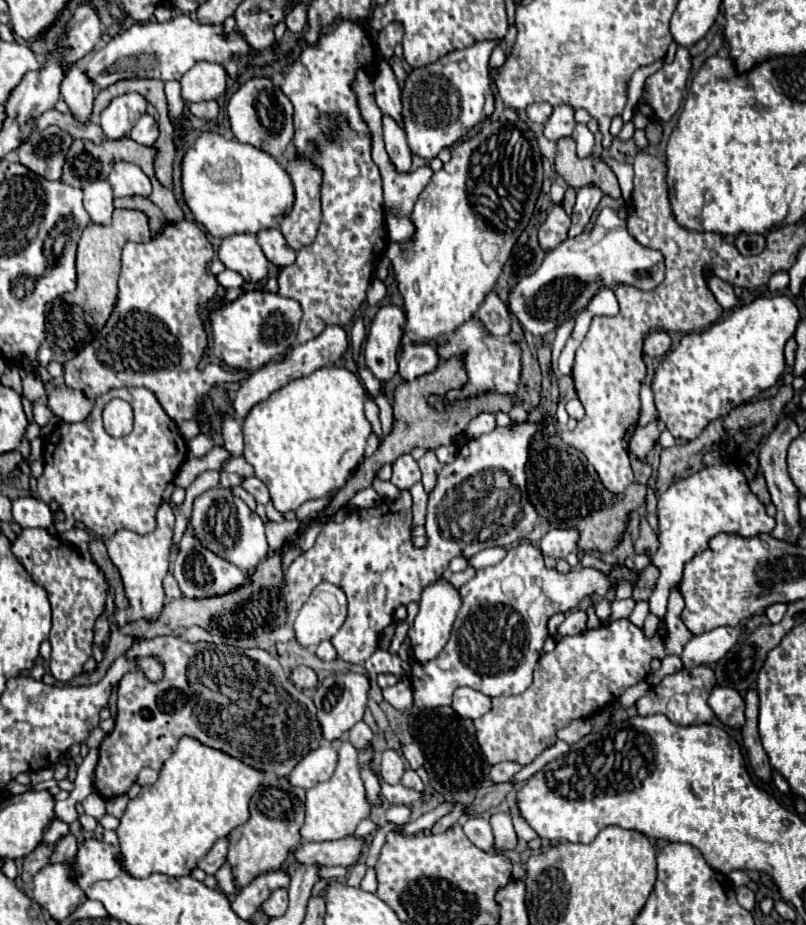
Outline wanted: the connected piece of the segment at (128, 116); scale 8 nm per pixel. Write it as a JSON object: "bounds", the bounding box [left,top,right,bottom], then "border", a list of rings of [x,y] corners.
{"bounds":[101,92,147,140],"border":[[[131,92],[115,98],[101,114],[101,128],[105,138],[119,140],[129,134],[129,128],[145,114],[147,102],[143,96]]]}

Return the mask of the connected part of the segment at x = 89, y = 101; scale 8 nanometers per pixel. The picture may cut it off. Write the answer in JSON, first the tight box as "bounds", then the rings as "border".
{"bounds":[61,66,95,122],"border":[[[79,66],[67,68],[65,80],[61,84],[61,96],[69,106],[69,112],[73,114],[73,118],[77,118],[79,122],[89,122],[93,112],[95,88]]]}

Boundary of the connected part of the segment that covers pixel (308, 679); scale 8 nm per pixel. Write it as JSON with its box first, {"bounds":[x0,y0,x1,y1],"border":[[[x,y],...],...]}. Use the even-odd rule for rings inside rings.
{"bounds":[291,666,317,690],"border":[[[297,666],[293,672],[291,672],[291,682],[297,686],[297,688],[303,688],[303,690],[311,690],[317,686],[317,676],[311,668],[307,666]]]}

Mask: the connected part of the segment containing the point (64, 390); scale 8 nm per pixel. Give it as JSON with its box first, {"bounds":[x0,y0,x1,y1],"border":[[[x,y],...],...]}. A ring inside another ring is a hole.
{"bounds":[47,386,93,422],"border":[[[55,386],[47,404],[63,422],[83,422],[93,408],[93,400],[67,386]]]}

